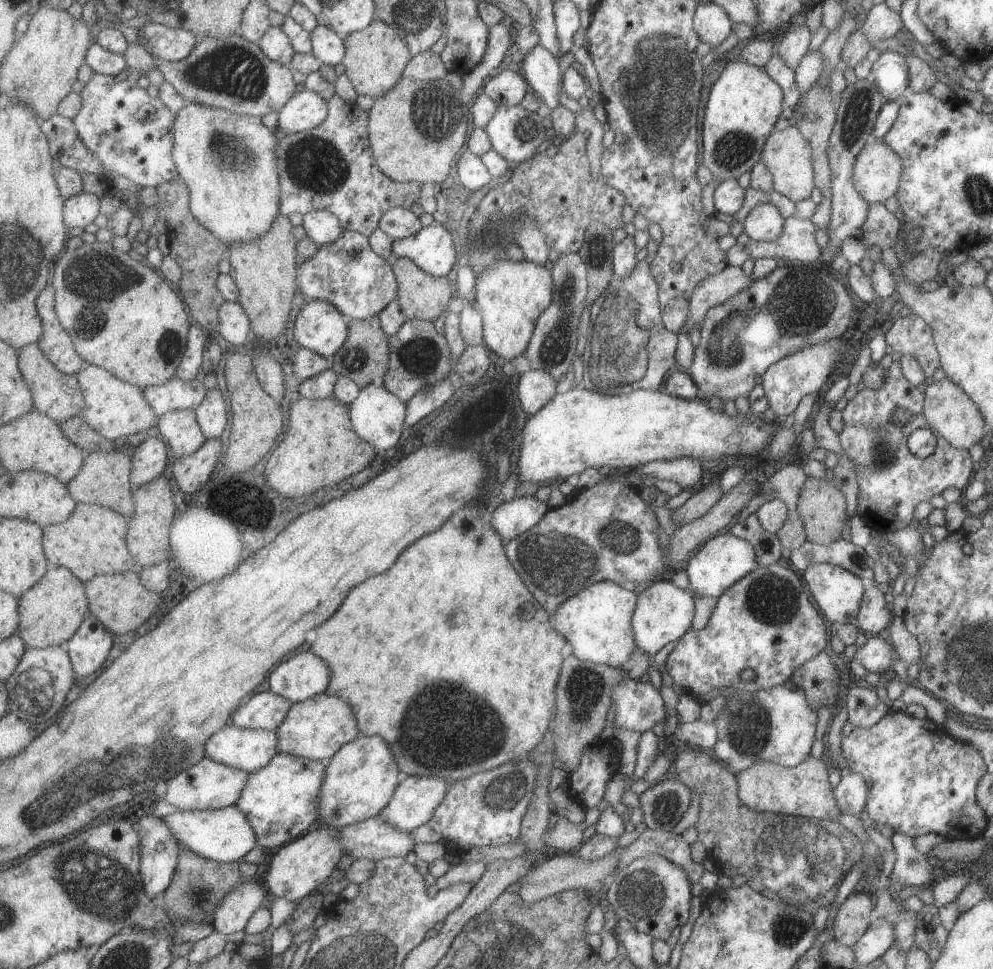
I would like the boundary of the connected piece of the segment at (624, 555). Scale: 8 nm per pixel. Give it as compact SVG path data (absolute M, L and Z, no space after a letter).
M606 477L594 486L583 488L573 502L552 509L532 530L506 543L509 557L521 572L522 578L552 616L558 614L561 605L567 600L594 583L610 581L623 587L632 587L638 583L645 587L646 584L668 577L673 572L663 562L654 511L638 496L634 488L619 481L610 481Z

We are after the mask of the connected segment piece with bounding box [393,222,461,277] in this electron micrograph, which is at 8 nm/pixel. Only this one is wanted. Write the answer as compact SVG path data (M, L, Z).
M437 223L424 227L416 236L396 239L394 259L408 257L417 261L426 272L445 277L461 260L456 253L456 239L449 225Z

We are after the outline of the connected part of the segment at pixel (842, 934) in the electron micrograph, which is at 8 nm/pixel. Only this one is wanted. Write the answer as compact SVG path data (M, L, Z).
M864 892L848 895L846 901L839 906L839 911L837 912L833 922L833 931L835 934L834 940L846 945L847 947L853 947L870 926L873 916L875 915L874 908L875 900L872 893Z

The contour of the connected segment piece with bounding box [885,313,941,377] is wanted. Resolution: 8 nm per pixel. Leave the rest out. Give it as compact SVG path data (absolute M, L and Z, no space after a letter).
M914 313L898 316L885 339L895 351L918 360L927 377L933 376L936 368L941 366L931 326L921 316Z

